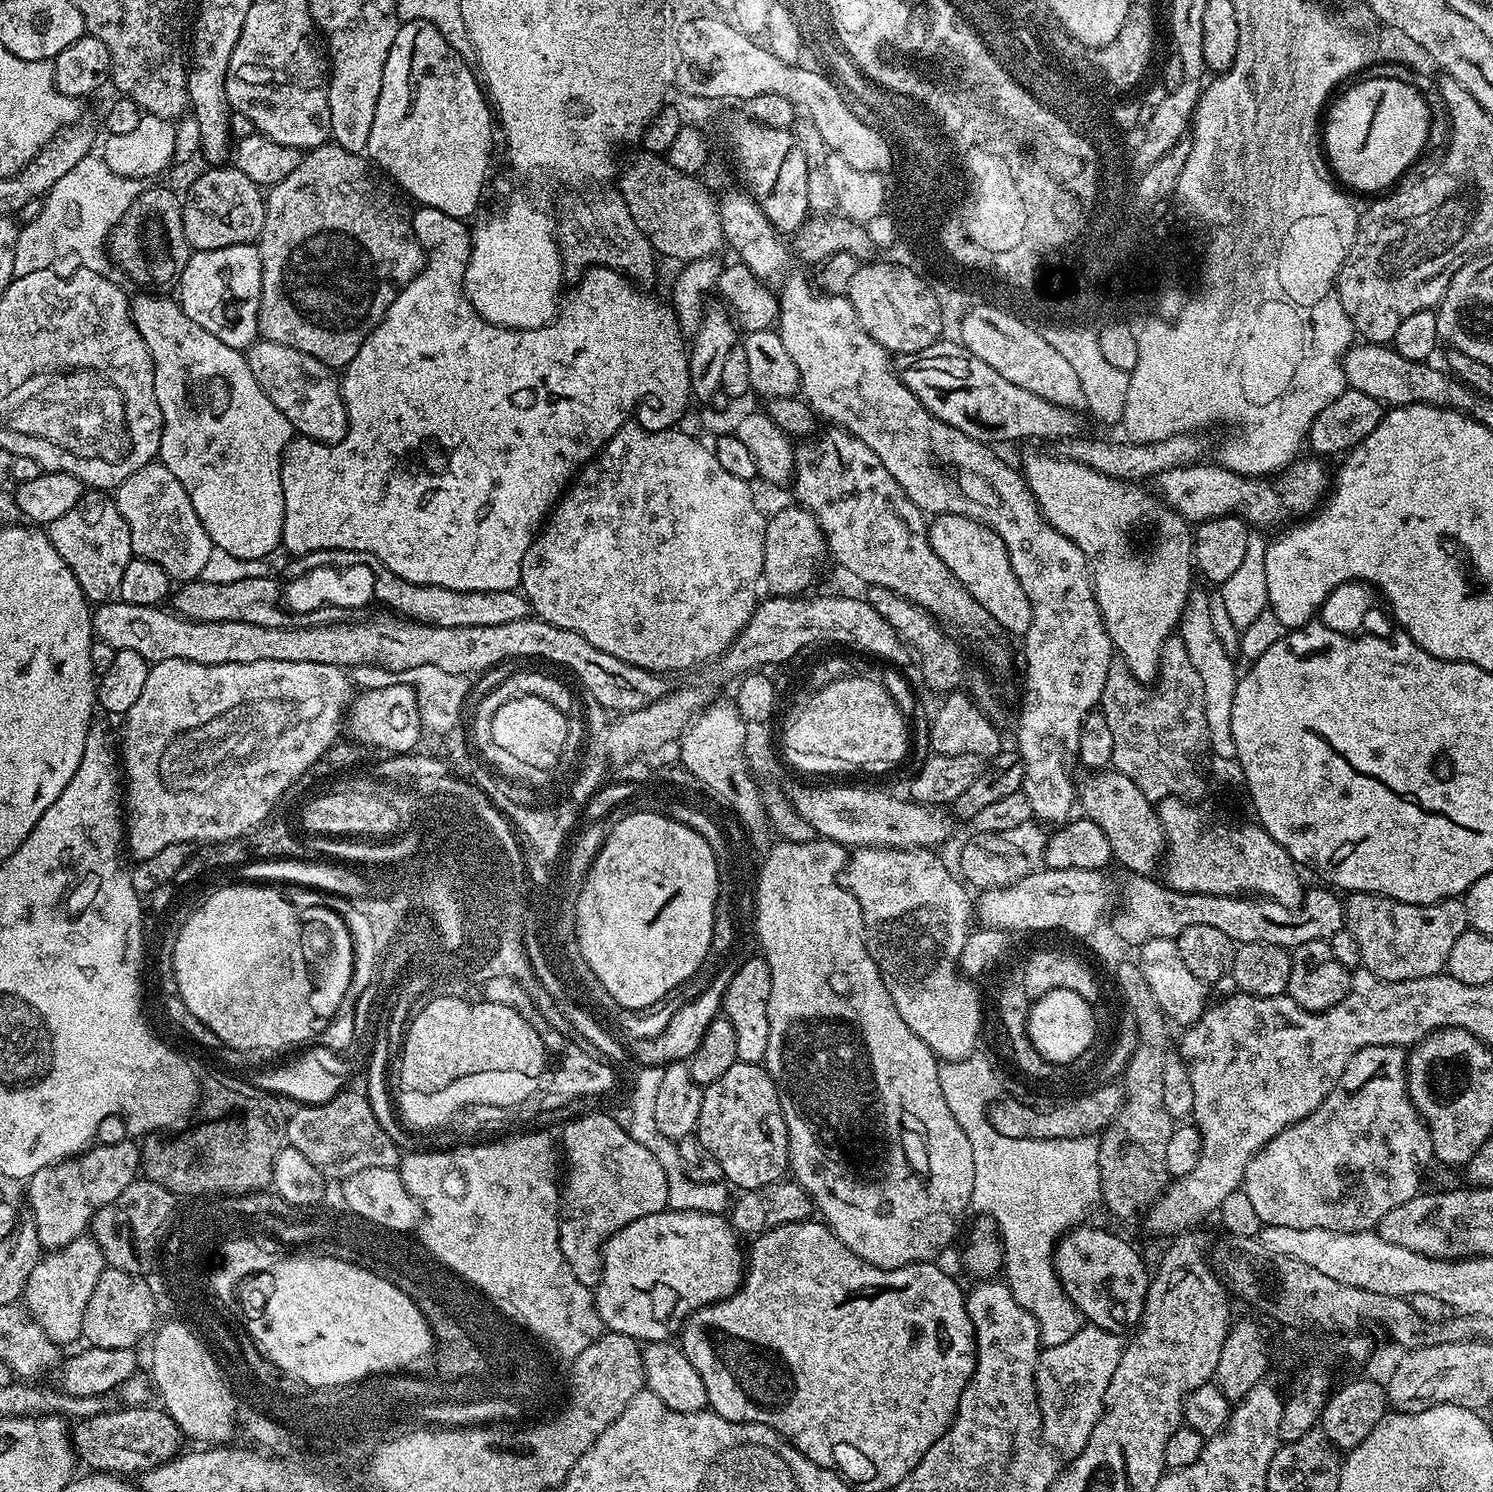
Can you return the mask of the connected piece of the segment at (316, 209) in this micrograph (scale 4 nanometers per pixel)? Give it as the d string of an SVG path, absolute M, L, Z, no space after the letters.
M329 142L317 148L307 149L301 155L298 166L282 178L282 182L271 185L266 192L264 205L264 225L260 231L258 247L262 258L262 298L258 310L258 326L260 336L270 342L278 342L287 348L302 350L333 370L343 370L348 363L362 350L362 342L368 333L376 328L376 324L386 314L386 310L394 302L398 289L405 288L417 274L424 269L424 245L421 237L414 234L412 225L413 209L408 208L409 201L403 192L385 178L379 171L374 170L363 155L346 150L335 142Z

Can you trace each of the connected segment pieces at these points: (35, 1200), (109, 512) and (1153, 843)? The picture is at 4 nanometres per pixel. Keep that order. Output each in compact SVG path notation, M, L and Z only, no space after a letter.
M120 1140L117 1144L99 1144L71 1160L60 1160L28 1177L28 1208L32 1211L29 1212L30 1219L38 1230L41 1249L55 1250L85 1235L92 1215L102 1206L114 1202L114 1198L118 1198L118 1194L137 1179L141 1167L140 1150L135 1143L132 1145L128 1140Z
M92 490L80 497L80 501L74 505L62 518L54 518L54 522L46 525L48 540L62 554L62 562L70 566L74 578L78 578L78 586L82 586L84 597L90 602L104 602L119 589L122 582L122 573L126 566L134 559L131 550L130 526L125 518L119 513L115 499L106 497L99 491Z
M1100 770L1097 771L1095 774L1088 774L1088 777L1086 777L1084 781L1079 781L1078 804L1081 809L1084 807L1083 815L1087 817L1087 819L1094 821L1098 825L1098 827L1102 829L1102 834L1106 834L1106 842L1110 842L1112 858L1117 865L1120 863L1122 867L1128 868L1124 870L1127 870L1129 873L1138 876L1147 876L1149 874L1155 873L1155 868L1157 871L1158 856L1156 860L1156 852L1163 853L1166 848L1166 845L1164 843L1164 831L1162 830L1162 826L1160 825L1160 813L1154 807L1153 801L1148 800L1146 798L1146 794L1142 794L1142 790L1138 790L1138 786L1134 786L1134 782L1130 782L1130 778L1126 778L1126 774L1122 774L1121 772L1115 770Z

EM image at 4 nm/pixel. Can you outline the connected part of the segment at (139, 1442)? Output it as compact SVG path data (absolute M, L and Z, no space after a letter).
M116 1406L106 1414L79 1421L71 1429L72 1446L81 1465L113 1474L143 1474L173 1460L181 1451L180 1427L163 1407Z

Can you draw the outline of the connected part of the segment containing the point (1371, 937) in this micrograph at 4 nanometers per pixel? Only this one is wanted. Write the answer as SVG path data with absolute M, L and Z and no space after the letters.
M1353 892L1344 900L1344 922L1362 950L1363 967L1373 972L1377 980L1390 982L1441 975L1454 942L1470 928L1463 899L1407 904L1372 892Z

